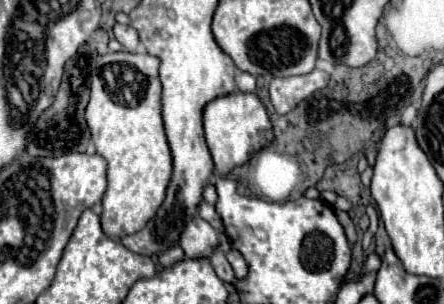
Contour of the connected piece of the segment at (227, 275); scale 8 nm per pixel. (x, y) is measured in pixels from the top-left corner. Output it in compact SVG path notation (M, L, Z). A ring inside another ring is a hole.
M223 238L221 246L219 246L219 248L215 250L215 254L211 256L211 266L213 266L215 274L217 274L223 282L227 282L227 284L231 284L231 286L237 286L237 276L233 276L233 268L229 268L229 262L227 262L227 258L225 258L225 252L227 252L229 248L231 248L229 240Z

